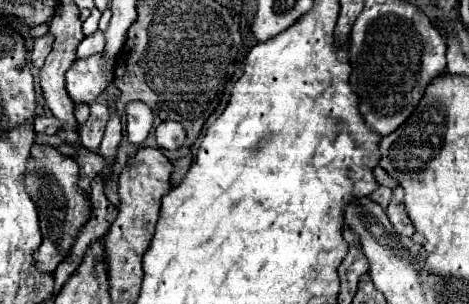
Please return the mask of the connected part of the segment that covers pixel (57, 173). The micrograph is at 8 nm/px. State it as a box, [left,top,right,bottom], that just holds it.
[24,142,92,274]

